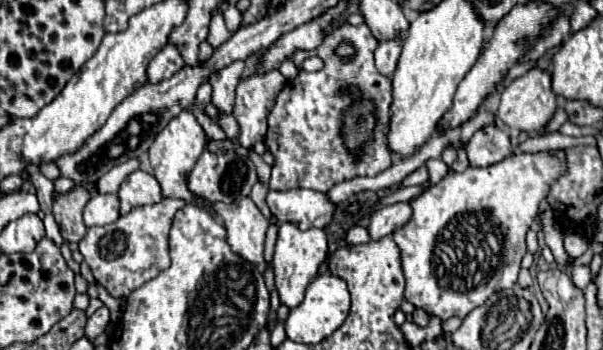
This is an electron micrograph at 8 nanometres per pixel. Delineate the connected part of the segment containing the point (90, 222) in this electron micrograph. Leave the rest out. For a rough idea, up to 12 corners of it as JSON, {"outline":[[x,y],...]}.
{"outline":[[93,194],[85,226],[105,226],[119,218],[117,194]]}

